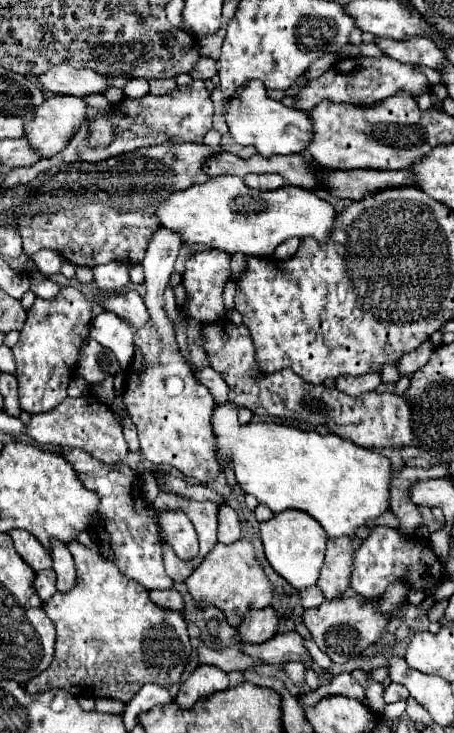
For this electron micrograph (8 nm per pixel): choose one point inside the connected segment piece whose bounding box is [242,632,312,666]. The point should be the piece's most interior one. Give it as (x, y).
(286, 646)

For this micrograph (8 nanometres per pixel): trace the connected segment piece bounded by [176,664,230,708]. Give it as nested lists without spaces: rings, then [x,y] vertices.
[[[200,664],[190,674],[190,678],[180,686],[176,704],[182,708],[190,708],[198,700],[202,700],[206,694],[220,692],[226,688],[230,688],[230,684],[228,684],[228,674],[224,670],[210,664]]]

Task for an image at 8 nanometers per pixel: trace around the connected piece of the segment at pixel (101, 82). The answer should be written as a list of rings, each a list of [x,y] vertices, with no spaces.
[[[60,64],[52,66],[46,74],[38,76],[38,82],[44,90],[66,96],[88,96],[100,94],[108,84],[108,78],[94,74],[94,70],[76,70],[72,66]]]

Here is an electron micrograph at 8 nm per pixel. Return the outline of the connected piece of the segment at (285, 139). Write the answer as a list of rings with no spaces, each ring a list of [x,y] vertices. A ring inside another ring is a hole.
[[[248,82],[248,86],[226,104],[224,118],[232,138],[242,146],[254,146],[260,156],[298,154],[304,152],[310,144],[312,126],[308,114],[266,98],[266,88],[262,86],[262,82]]]

